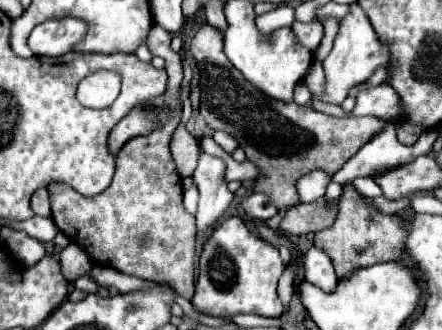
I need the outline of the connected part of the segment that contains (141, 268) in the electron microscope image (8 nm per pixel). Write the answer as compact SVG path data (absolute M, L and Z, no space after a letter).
M153 27L147 39L147 47L151 55L163 57L167 61L167 89L163 93L163 99L167 105L173 109L169 121L151 131L149 135L139 135L135 139L129 139L123 149L117 155L115 161L115 177L111 185L95 197L83 197L81 193L75 193L69 185L55 183L49 185L51 193L51 217L55 225L69 237L71 243L77 243L83 247L89 255L89 259L97 265L103 267L113 267L121 273L129 273L147 281L171 281L175 291L191 301L195 293L195 217L185 211L183 207L183 187L181 187L181 177L175 171L175 161L169 153L169 141L175 131L175 127L181 123L181 101L179 101L179 89L181 89L181 79L183 79L183 67L181 67L181 57L171 49L171 35L163 27Z

